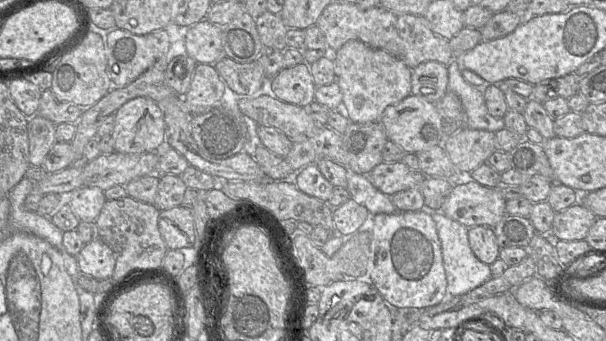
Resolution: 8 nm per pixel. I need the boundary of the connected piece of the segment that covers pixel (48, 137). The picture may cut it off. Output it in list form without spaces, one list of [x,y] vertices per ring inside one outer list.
[[[36,114],[29,118],[29,161],[31,166],[41,166],[46,155],[56,143],[56,124]]]

